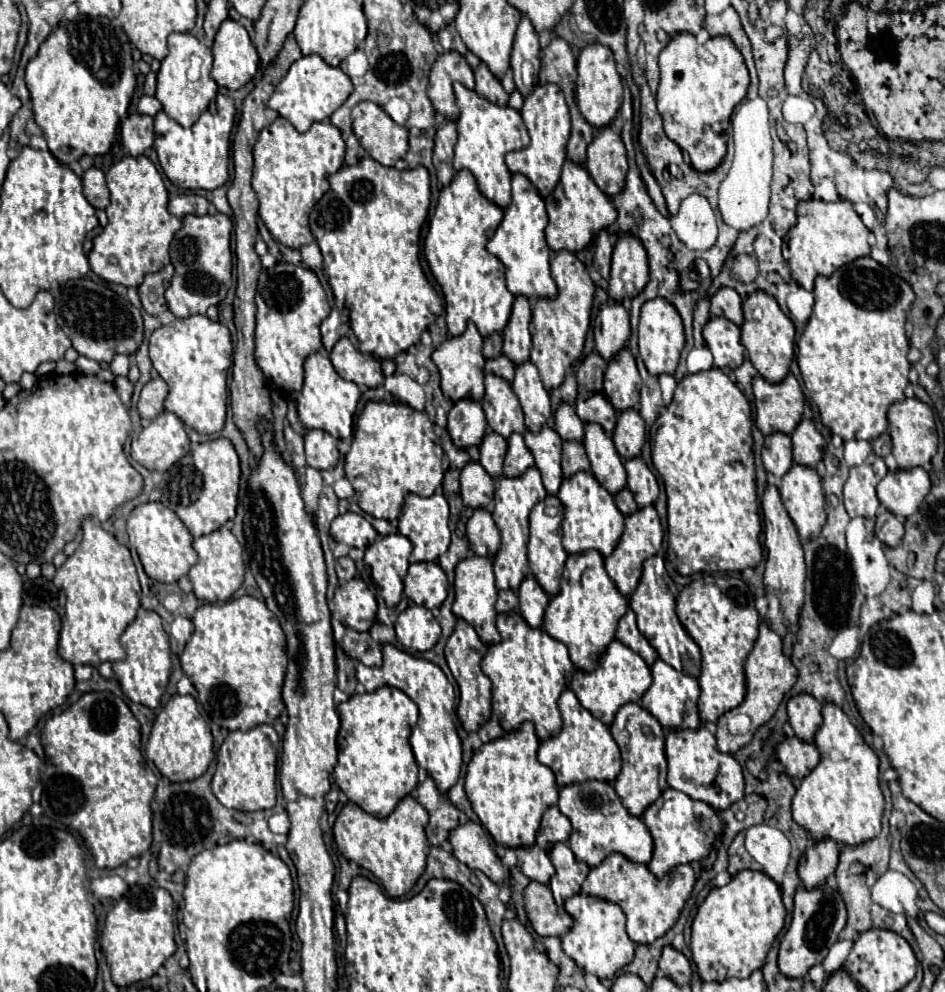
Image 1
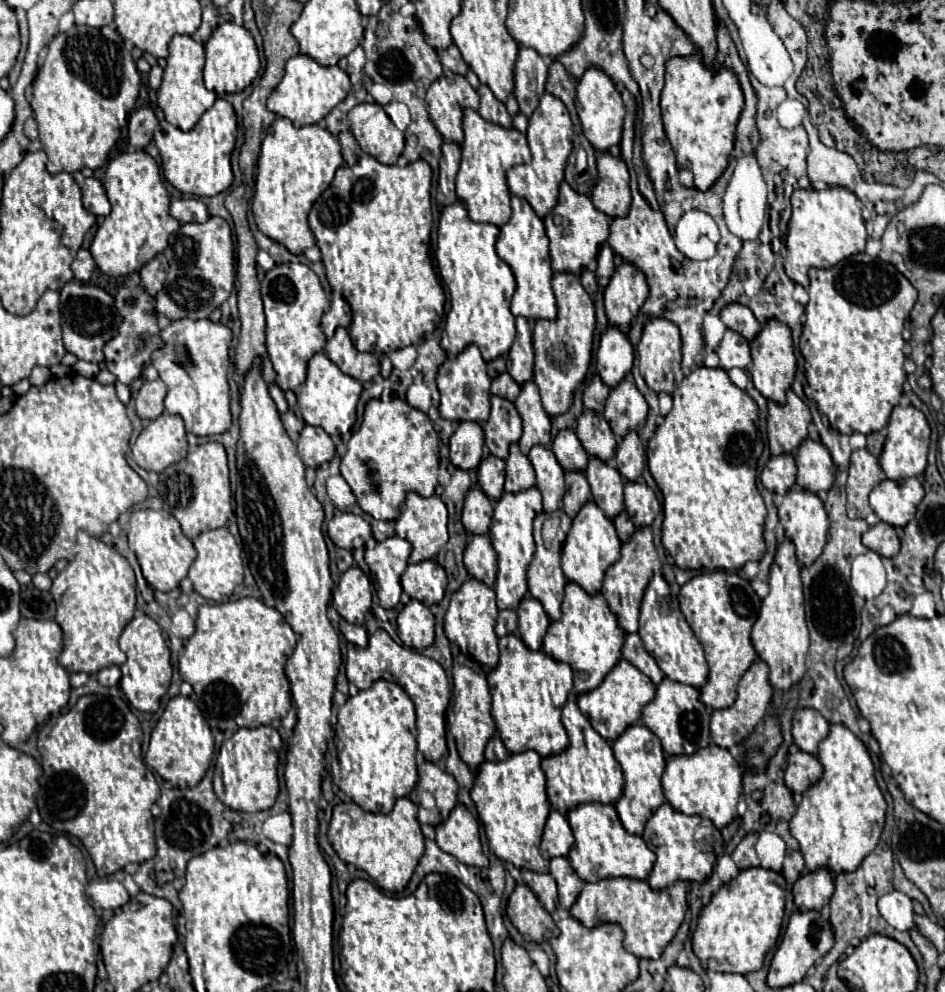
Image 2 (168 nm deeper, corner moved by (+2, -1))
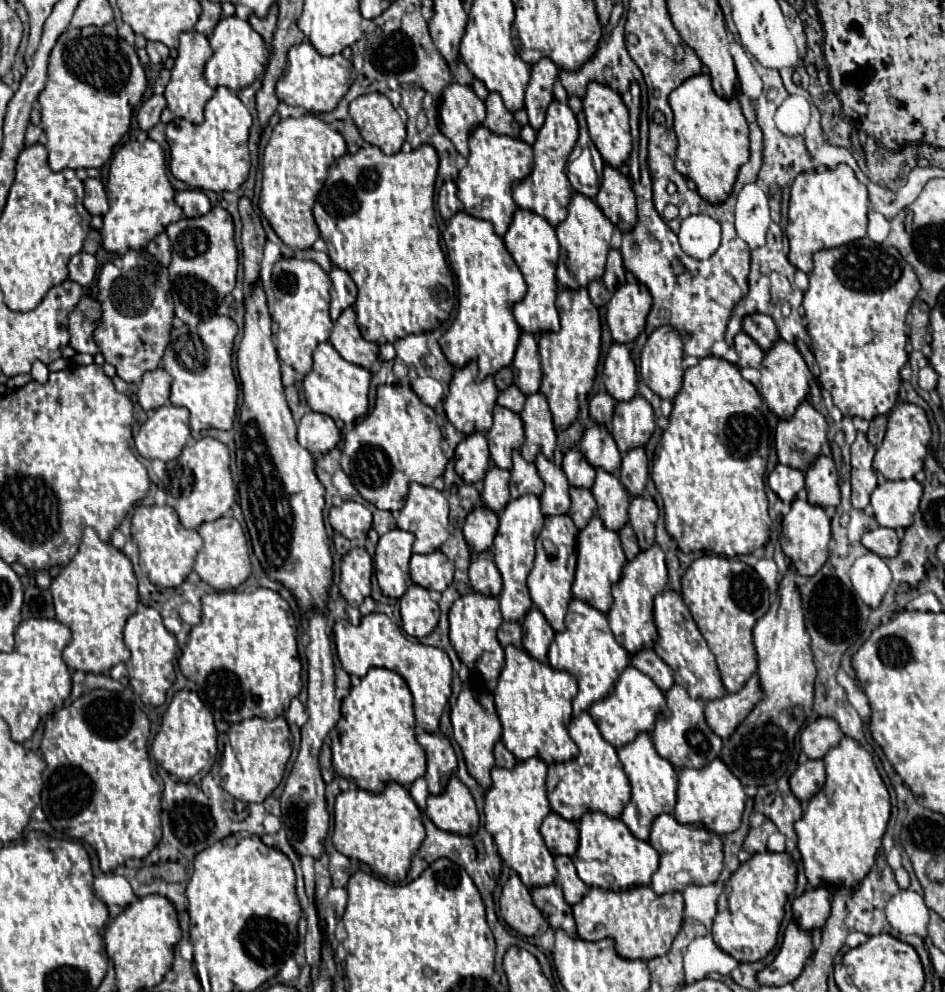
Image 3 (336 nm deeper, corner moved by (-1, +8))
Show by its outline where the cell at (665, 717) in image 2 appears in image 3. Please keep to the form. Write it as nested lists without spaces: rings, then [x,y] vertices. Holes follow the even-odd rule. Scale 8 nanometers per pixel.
[[[674,685],[666,693],[666,703],[668,703],[670,717],[660,717],[656,723],[656,729],[652,731],[652,741],[656,745],[658,755],[670,761],[676,769],[702,769],[704,765],[708,765],[708,761],[714,761],[716,757],[720,757],[722,739],[716,737],[712,729],[706,725],[704,701],[690,699],[684,687]]]

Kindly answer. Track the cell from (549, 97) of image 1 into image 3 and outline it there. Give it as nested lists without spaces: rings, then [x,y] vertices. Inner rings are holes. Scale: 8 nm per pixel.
[[[552,101],[552,105],[546,111],[546,123],[536,133],[534,143],[534,171],[520,183],[514,185],[514,201],[520,209],[532,211],[540,217],[544,217],[552,227],[560,225],[566,217],[566,207],[570,197],[574,195],[574,189],[566,177],[566,165],[568,155],[572,153],[578,139],[578,121],[568,105],[562,105],[558,101]]]

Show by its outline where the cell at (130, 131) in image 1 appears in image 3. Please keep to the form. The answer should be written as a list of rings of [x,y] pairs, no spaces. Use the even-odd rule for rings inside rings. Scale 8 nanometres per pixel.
[[[152,95],[140,109],[138,109],[138,123],[144,131],[152,129],[156,123],[160,123],[160,113],[166,107],[166,99],[162,95]]]

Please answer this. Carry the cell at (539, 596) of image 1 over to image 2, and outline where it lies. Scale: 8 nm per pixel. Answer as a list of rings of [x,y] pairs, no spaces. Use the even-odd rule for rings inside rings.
[[[525,596],[517,608],[517,616],[521,640],[527,644],[527,648],[539,650],[545,630],[549,626],[549,616],[543,610],[543,604],[533,596]]]

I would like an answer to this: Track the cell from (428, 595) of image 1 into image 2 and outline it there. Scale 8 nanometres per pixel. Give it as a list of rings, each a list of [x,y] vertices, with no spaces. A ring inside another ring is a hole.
[[[425,560],[425,562],[407,566],[407,570],[401,574],[401,586],[403,586],[403,592],[407,592],[413,600],[419,600],[419,602],[425,602],[425,606],[431,606],[443,600],[447,576],[437,562]]]

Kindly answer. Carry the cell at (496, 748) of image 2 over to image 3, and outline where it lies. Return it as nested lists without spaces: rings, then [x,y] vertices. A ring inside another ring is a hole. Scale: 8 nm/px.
[[[498,743],[498,745],[494,747],[494,757],[496,757],[496,765],[500,765],[500,767],[504,767],[504,769],[512,769],[512,765],[516,765],[514,755],[512,755],[502,743]]]

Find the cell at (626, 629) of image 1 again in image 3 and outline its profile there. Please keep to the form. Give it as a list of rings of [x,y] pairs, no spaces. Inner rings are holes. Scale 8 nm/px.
[[[646,649],[646,651],[640,651],[638,655],[634,655],[630,659],[630,665],[640,669],[642,673],[646,673],[664,693],[674,685],[672,669],[668,669],[668,665],[664,665],[664,661],[652,649]]]

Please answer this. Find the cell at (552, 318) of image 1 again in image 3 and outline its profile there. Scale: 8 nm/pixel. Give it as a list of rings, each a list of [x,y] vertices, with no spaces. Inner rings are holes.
[[[560,289],[556,301],[560,313],[560,331],[558,333],[542,333],[540,347],[540,365],[542,365],[542,387],[540,391],[548,399],[554,425],[564,431],[568,429],[580,409],[580,401],[588,397],[594,385],[596,367],[600,361],[600,315],[594,303],[588,297],[586,289],[570,291]]]

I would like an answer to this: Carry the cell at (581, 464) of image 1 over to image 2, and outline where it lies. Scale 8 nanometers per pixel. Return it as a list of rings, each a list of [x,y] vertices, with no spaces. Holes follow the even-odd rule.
[[[567,470],[565,482],[567,482],[567,492],[563,498],[563,504],[565,504],[563,510],[573,518],[577,514],[577,510],[583,506],[583,502],[587,502],[591,498],[591,490],[589,490],[589,482],[587,482],[585,474],[579,470]]]

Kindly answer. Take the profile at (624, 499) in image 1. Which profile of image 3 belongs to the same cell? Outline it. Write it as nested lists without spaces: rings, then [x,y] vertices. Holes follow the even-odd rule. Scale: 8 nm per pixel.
[[[626,525],[624,529],[620,529],[620,541],[622,541],[622,547],[624,547],[624,553],[626,553],[626,559],[632,561],[632,557],[636,557],[636,553],[640,553],[638,549],[638,541],[636,541],[636,535],[632,531],[630,525]]]

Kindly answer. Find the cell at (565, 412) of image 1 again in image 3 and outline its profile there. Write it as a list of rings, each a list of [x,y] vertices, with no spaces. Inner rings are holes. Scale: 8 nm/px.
[[[570,449],[564,455],[562,469],[568,477],[568,483],[578,489],[592,489],[592,481],[596,477],[594,467],[584,459],[584,455],[578,449]]]

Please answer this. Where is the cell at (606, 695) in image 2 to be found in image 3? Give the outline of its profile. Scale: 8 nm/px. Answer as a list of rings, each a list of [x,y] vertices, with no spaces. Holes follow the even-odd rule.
[[[628,665],[624,669],[624,673],[620,675],[614,691],[606,699],[594,703],[588,713],[594,719],[602,737],[612,747],[620,749],[620,747],[628,745],[630,741],[634,741],[636,735],[652,733],[652,729],[656,725],[656,717],[660,713],[664,713],[664,693],[658,689],[658,685],[648,675],[644,675],[636,667]]]

